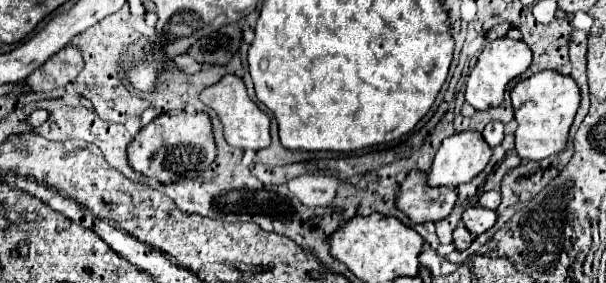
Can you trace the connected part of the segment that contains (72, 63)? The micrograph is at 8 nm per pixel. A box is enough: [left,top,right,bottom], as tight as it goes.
[24,46,84,92]

